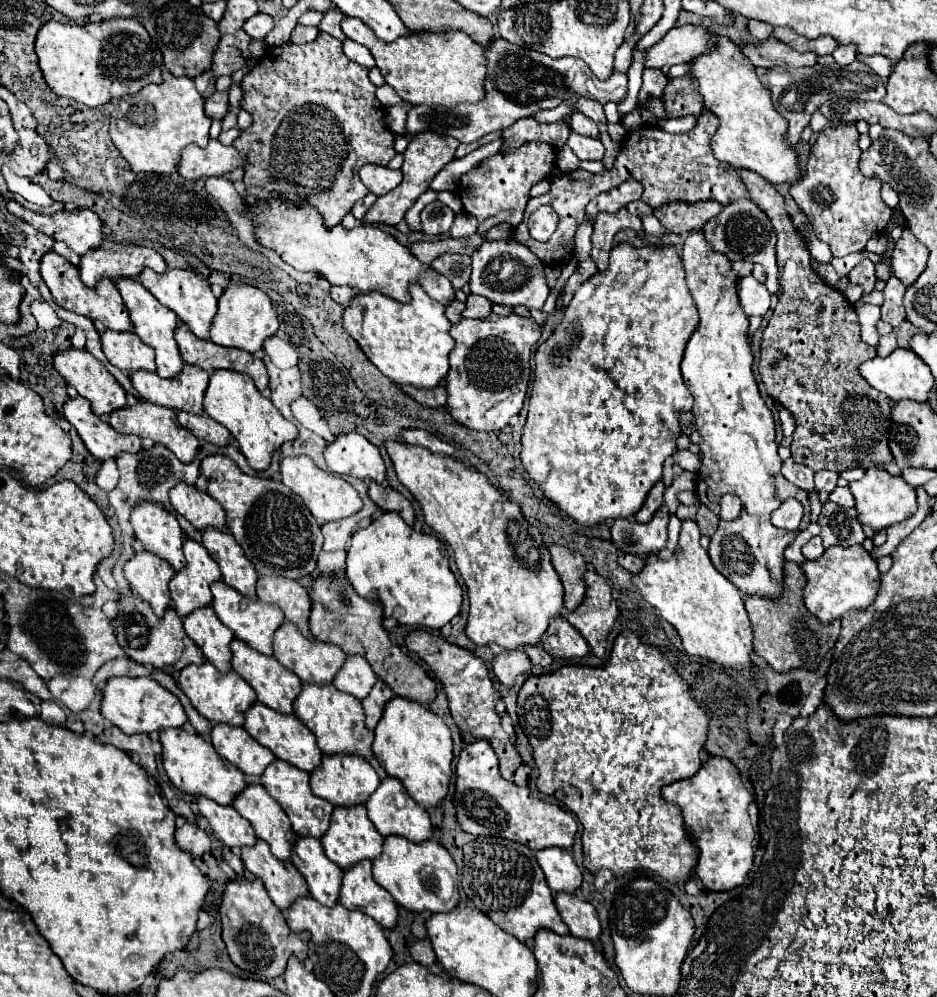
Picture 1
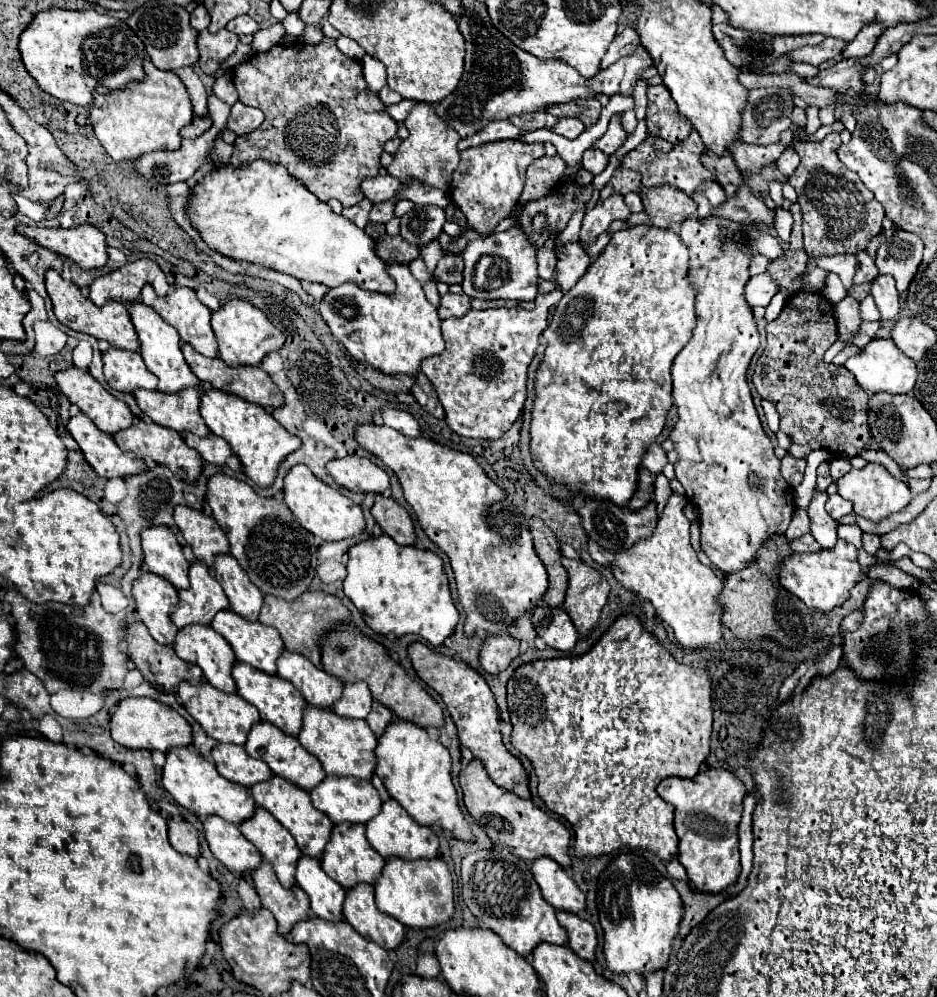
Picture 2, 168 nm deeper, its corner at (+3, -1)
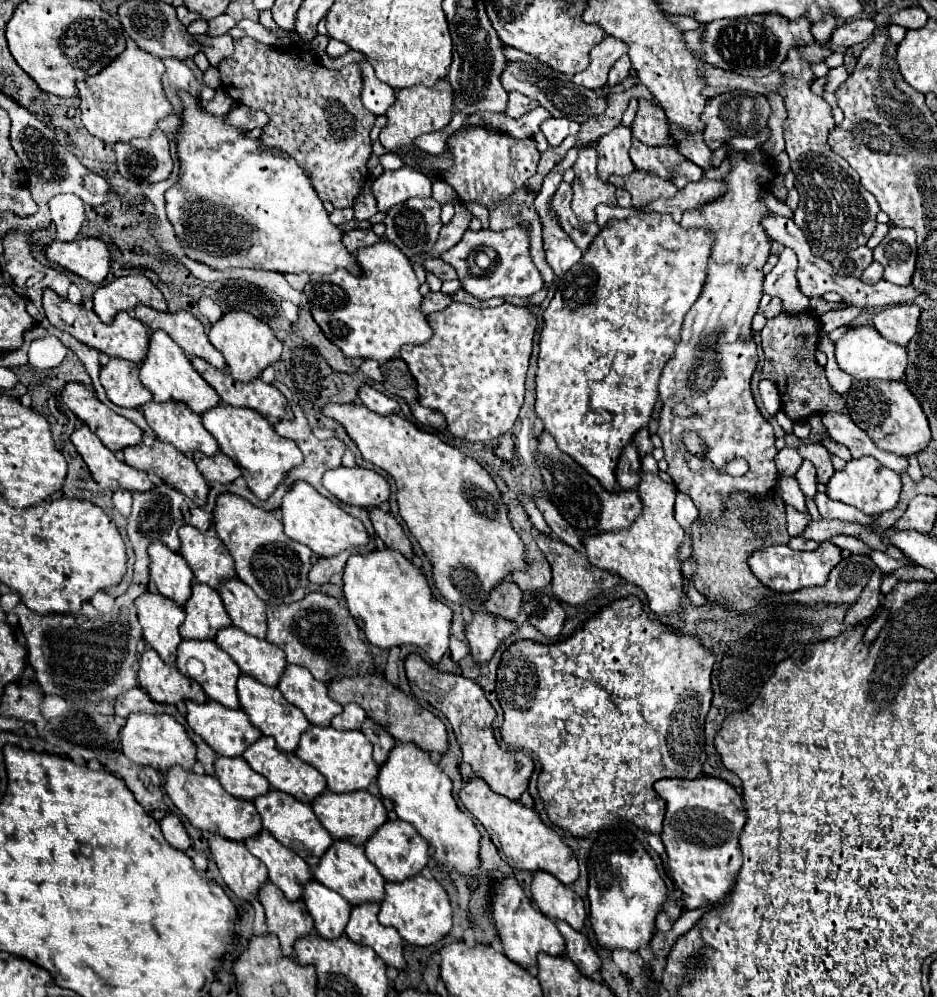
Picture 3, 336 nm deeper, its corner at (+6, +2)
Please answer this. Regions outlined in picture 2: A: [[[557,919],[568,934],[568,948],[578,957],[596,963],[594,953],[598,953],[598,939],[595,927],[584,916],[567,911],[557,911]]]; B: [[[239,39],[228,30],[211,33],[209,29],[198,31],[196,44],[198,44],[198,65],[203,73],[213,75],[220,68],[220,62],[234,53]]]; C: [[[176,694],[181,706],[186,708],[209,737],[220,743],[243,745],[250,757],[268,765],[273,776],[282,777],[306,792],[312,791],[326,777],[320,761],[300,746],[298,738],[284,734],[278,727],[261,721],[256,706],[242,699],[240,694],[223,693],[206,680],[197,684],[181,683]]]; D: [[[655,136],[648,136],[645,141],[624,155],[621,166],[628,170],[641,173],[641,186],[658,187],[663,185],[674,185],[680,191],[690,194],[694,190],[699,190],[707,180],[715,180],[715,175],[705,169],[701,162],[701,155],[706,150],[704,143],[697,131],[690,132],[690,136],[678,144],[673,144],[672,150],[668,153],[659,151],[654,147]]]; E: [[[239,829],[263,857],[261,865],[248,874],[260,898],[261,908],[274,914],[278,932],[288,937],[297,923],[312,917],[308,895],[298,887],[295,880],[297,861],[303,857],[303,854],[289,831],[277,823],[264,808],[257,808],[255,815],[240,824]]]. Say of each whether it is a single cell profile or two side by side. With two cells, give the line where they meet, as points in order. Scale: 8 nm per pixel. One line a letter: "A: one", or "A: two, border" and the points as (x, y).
A: one
B: one
C: two, border (261, 721), (251, 727), (243, 746)
D: one
E: two, border (263, 861), (265, 860), (271, 866), (275, 877), (285, 888), (289, 888), (295, 883)

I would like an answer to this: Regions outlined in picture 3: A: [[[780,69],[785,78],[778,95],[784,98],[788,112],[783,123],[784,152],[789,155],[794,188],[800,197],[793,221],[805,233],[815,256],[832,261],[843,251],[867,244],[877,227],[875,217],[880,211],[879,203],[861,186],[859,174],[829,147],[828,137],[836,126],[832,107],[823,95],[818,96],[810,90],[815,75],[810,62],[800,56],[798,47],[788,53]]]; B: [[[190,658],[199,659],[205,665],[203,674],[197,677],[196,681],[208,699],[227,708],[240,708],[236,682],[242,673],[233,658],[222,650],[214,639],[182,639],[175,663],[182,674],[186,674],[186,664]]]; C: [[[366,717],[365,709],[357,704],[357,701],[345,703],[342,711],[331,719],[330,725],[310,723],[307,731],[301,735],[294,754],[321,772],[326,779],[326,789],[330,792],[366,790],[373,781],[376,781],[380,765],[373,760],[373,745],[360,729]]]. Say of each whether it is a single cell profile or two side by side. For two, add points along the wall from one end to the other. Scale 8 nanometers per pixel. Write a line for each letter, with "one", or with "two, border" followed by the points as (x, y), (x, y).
A: one
B: one
C: two, border (330, 725), (336, 729), (360, 729)

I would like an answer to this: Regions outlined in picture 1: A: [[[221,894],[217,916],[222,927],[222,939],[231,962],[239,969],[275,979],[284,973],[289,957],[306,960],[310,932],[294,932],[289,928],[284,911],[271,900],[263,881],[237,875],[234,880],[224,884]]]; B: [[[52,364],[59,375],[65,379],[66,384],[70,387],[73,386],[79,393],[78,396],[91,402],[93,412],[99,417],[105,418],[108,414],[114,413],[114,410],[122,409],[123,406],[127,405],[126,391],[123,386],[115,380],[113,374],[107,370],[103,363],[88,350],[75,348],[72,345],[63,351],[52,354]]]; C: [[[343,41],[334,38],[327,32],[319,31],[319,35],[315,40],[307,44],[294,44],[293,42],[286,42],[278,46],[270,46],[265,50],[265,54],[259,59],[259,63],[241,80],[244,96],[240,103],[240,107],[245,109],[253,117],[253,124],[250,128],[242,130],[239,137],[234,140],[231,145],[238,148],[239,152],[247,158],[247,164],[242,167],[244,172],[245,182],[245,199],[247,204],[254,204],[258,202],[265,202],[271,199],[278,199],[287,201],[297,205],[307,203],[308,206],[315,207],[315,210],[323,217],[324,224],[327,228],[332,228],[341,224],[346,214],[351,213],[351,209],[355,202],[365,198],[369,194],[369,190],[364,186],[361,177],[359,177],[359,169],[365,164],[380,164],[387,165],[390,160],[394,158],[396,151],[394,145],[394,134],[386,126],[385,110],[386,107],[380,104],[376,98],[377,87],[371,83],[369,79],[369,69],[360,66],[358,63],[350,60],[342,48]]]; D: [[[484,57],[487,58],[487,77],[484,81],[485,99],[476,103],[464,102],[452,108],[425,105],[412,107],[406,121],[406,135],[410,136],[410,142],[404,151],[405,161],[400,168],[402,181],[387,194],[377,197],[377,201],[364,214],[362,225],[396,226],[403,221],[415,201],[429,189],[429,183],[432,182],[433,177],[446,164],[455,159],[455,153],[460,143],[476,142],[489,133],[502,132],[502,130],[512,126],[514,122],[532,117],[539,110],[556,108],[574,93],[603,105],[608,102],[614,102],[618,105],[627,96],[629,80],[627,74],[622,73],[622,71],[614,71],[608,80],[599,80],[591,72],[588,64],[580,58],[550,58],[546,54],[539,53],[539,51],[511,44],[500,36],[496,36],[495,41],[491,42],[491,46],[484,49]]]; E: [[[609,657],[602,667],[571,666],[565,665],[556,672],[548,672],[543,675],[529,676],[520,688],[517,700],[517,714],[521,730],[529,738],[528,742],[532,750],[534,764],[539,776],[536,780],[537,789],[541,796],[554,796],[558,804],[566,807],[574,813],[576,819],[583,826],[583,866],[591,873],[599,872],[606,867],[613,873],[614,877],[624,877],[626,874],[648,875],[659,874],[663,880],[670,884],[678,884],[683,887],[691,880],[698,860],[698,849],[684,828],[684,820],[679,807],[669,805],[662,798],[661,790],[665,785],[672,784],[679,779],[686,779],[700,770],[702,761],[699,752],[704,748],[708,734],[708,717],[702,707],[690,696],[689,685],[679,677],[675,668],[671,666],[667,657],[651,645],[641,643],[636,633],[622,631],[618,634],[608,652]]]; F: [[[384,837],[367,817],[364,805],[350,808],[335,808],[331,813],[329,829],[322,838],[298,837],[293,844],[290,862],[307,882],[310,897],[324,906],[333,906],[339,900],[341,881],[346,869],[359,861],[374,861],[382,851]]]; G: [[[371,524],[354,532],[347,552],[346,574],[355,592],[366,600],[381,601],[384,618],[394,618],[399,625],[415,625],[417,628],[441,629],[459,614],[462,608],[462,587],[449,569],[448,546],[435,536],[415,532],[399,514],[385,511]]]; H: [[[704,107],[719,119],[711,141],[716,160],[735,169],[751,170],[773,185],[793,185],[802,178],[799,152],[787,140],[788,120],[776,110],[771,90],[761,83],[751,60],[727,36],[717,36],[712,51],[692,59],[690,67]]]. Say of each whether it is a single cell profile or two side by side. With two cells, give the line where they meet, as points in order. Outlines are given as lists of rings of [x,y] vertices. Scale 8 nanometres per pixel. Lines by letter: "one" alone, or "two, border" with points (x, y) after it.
A: one
B: one
C: one
D: two, border (410, 136), (420, 131), (431, 131), (442, 135), (450, 135), (459, 143)
E: one
F: two, border (320, 838), (323, 852), (344, 870)
G: one
H: one

